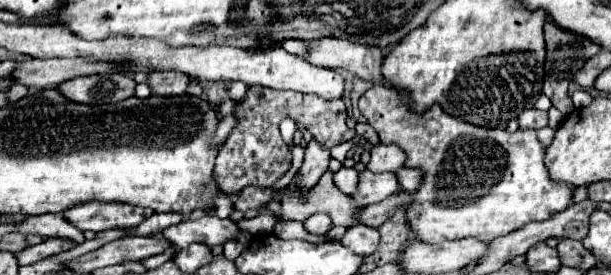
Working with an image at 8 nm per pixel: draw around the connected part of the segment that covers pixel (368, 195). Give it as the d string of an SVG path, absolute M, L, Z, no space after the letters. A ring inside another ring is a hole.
M365 170L359 174L359 188L353 194L353 198L355 198L357 206L369 206L369 204L381 202L383 198L387 198L399 190L401 190L401 184L393 172L375 174L375 172Z

